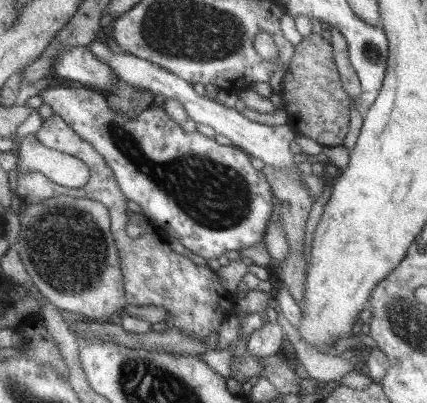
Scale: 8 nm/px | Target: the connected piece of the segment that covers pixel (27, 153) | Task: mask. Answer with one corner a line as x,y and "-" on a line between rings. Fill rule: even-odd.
34,134
21,139
18,175
36,171
61,188
83,188
89,182
89,168
74,156
44,147

